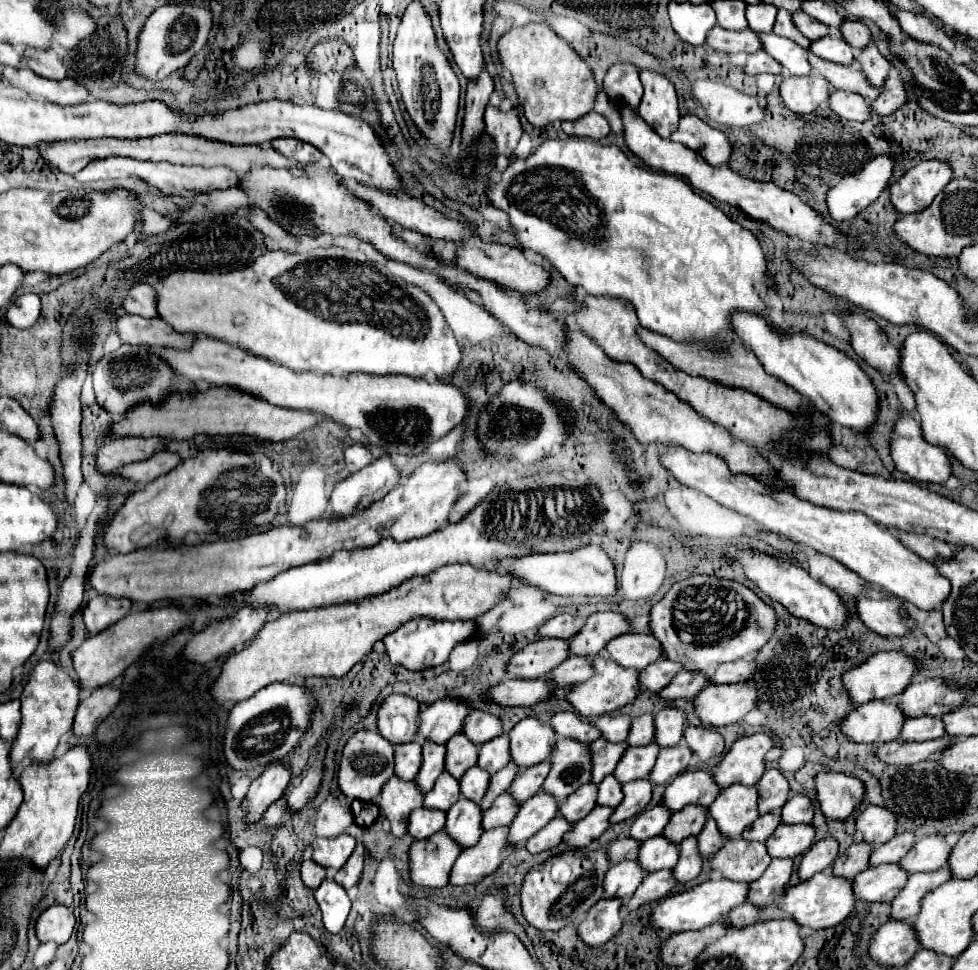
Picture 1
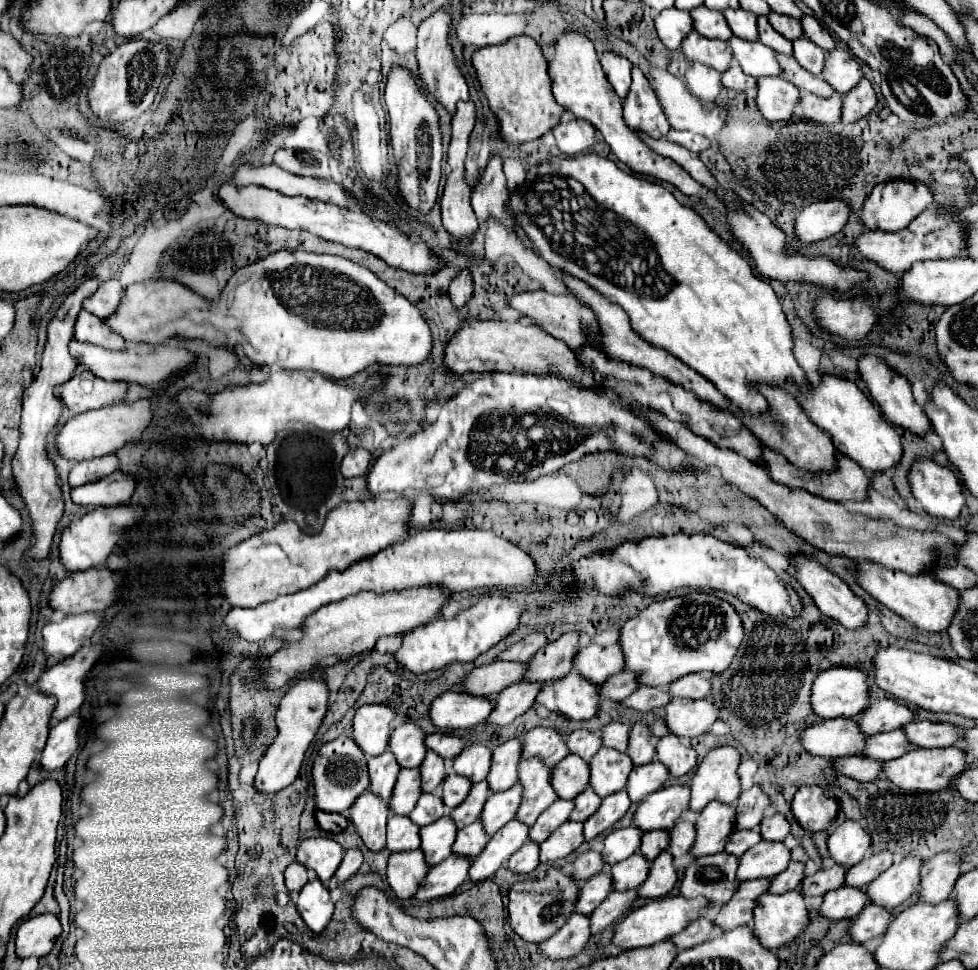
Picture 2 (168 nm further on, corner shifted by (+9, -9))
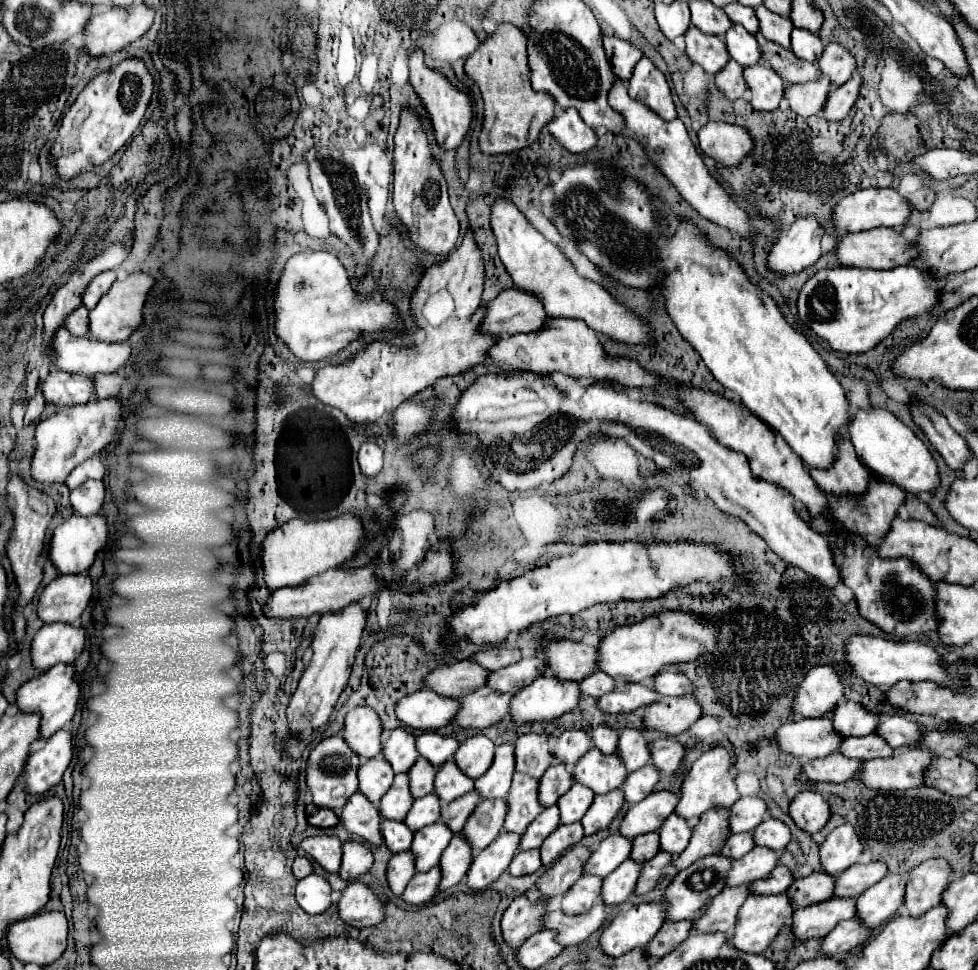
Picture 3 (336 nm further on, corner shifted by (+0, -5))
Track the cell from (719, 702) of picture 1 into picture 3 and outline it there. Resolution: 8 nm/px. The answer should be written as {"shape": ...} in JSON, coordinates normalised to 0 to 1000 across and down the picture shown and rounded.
{"shape":[[[695,718],[695,720],[675,720],[667,726],[658,728],[658,751],[663,753],[673,753],[685,759],[701,755],[710,742],[718,738],[718,732],[712,722],[706,718]]]}

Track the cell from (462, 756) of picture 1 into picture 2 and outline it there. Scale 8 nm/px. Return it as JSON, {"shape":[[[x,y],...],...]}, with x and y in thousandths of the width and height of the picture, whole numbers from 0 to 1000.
{"shape":[[[437,775],[433,788],[430,788],[430,812],[433,816],[445,816],[449,808],[457,802],[457,790],[451,779],[445,779],[445,775]]]}

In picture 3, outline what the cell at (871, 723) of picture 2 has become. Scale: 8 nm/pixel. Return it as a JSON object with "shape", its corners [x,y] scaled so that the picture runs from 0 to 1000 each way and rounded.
{"shape":[[[859,722],[855,730],[849,734],[851,751],[859,759],[885,759],[892,757],[900,744],[896,736],[890,736],[879,726],[871,722]]]}

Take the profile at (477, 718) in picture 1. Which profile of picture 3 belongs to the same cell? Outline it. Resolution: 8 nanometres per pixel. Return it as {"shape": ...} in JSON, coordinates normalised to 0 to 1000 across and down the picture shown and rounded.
{"shape":[[[431,755],[425,761],[425,773],[440,788],[452,790],[468,773],[468,765],[462,759],[450,759],[448,755]]]}

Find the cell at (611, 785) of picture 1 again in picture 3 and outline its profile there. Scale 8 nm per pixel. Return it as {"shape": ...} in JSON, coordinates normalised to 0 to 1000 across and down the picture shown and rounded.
{"shape":[[[585,808],[585,812],[573,821],[571,833],[573,833],[573,849],[585,849],[593,847],[599,835],[603,833],[607,825],[607,816],[603,812],[595,812],[593,808]]]}

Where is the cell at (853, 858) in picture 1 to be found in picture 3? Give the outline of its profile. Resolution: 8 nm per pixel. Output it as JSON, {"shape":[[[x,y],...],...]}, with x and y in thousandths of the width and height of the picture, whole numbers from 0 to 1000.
{"shape":[[[832,899],[824,905],[812,907],[810,915],[806,915],[806,926],[810,928],[810,936],[822,936],[840,928],[847,928],[853,920],[855,905],[845,899]]]}

